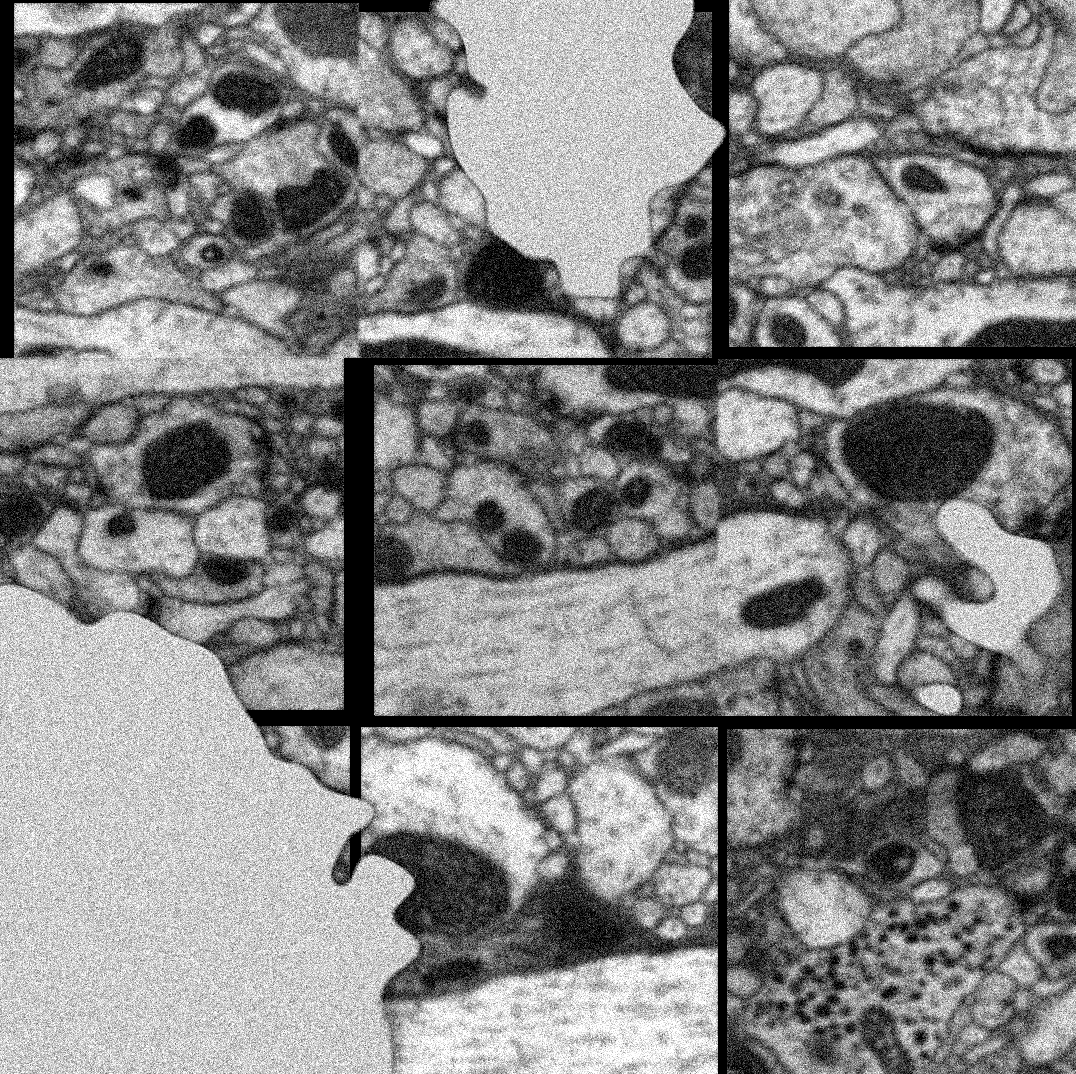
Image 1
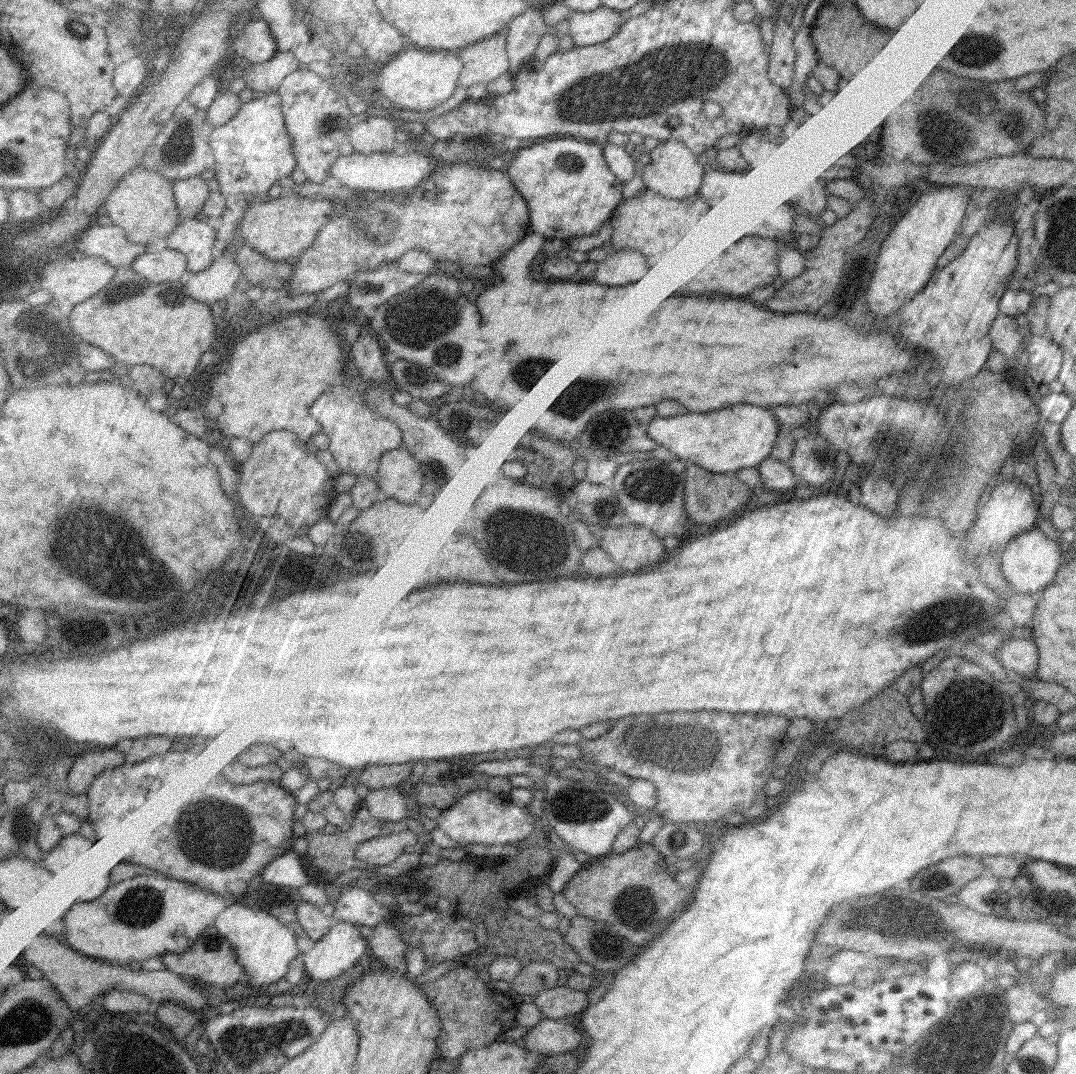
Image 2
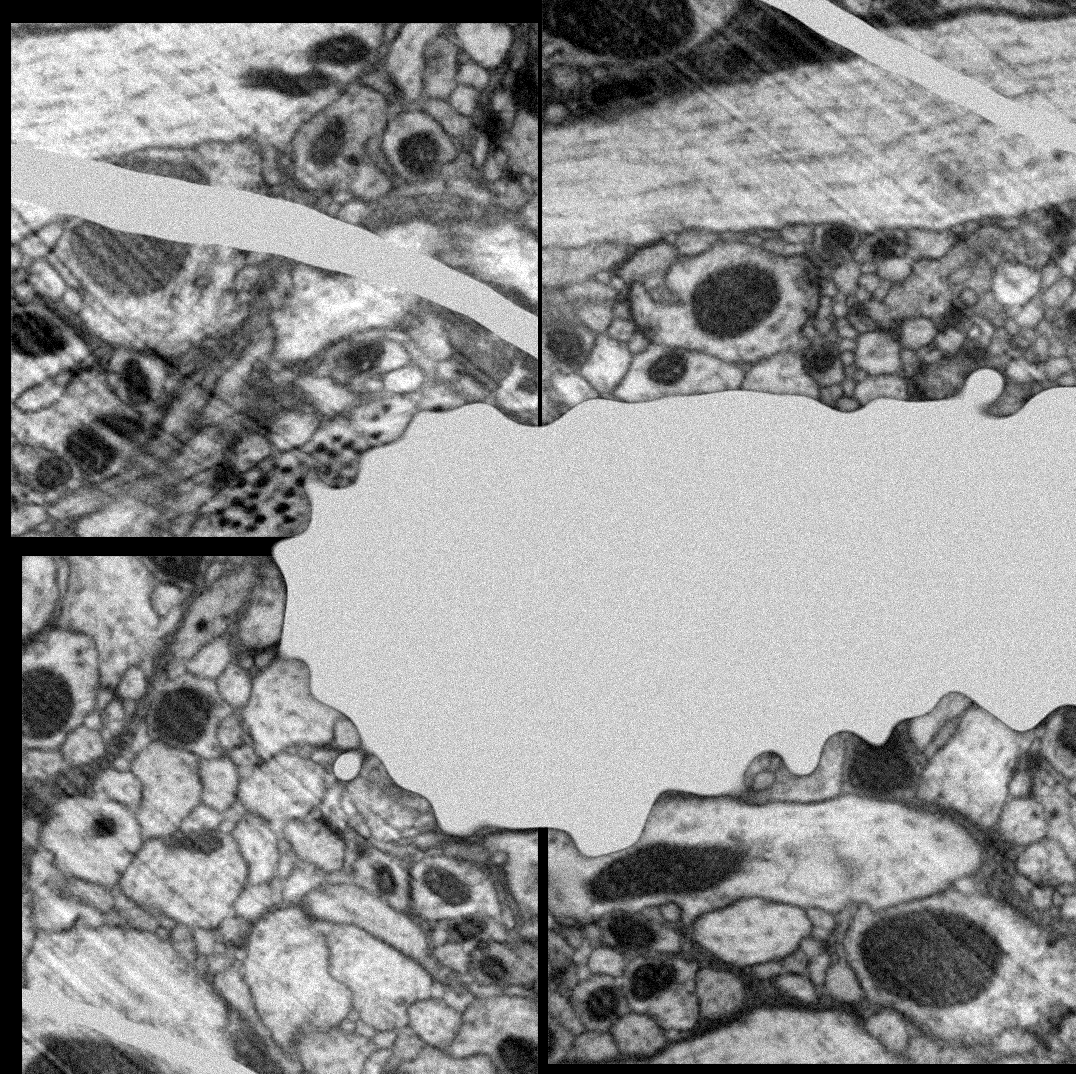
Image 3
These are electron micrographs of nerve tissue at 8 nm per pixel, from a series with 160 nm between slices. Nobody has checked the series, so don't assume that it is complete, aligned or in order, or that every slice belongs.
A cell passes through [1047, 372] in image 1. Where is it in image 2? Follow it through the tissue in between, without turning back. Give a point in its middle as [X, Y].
[1045, 359]

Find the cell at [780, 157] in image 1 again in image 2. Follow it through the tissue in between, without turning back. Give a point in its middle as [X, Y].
[406, 171]

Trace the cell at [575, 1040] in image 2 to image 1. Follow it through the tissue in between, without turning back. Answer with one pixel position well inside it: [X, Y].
[265, 304]

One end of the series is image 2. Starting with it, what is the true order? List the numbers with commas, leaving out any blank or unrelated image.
2, 3, 1

